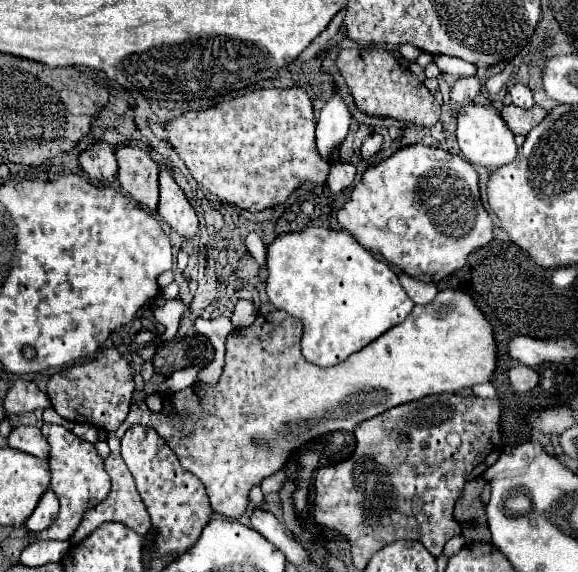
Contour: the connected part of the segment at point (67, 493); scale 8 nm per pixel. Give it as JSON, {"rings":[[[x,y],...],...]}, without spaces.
{"rings":[[[44,424],[42,426],[44,436],[50,444],[50,470],[52,470],[52,492],[60,500],[60,514],[52,522],[50,528],[34,534],[36,540],[70,540],[70,536],[76,532],[84,512],[94,508],[98,502],[102,502],[110,492],[110,476],[104,470],[104,460],[98,456],[94,444],[88,444],[86,440],[80,440],[74,432],[66,430],[58,424]]]}

